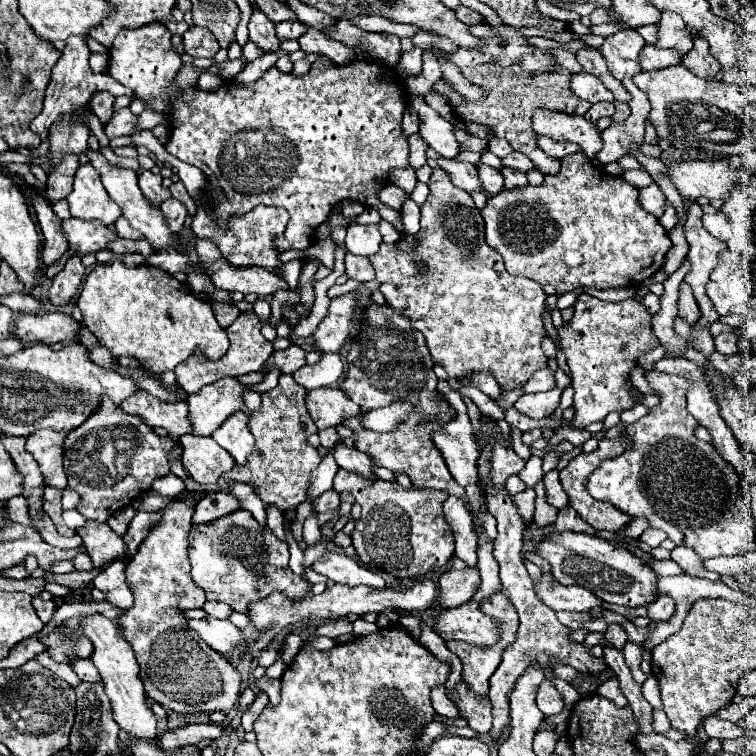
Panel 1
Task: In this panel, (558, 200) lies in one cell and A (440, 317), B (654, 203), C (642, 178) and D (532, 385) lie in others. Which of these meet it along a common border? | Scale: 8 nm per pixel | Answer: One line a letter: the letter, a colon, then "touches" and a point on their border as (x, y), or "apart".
A: touches (503, 261)
B: touches (643, 207)
C: touches (629, 183)
D: apart

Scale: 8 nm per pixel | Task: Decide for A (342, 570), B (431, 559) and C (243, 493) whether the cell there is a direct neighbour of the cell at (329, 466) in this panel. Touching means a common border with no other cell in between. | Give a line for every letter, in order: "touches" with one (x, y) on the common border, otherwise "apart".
A: apart
B: touches (333, 478)
C: apart

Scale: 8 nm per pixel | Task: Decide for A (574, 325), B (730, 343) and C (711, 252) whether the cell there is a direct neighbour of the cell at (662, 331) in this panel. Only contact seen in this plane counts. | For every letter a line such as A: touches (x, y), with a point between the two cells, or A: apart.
A: touches (652, 329)
B: apart
C: touches (689, 269)

